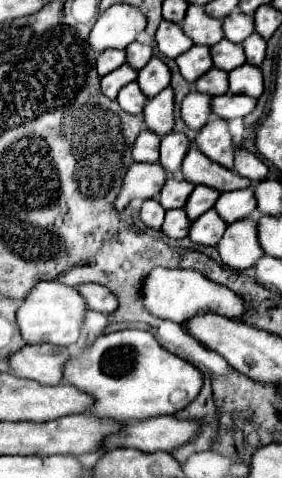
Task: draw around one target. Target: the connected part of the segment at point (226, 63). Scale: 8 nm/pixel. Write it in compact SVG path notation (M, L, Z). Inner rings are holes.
M222 39L218 45L210 47L210 55L212 55L214 67L218 67L222 71L232 71L232 69L246 63L246 57L242 53L242 45L230 43L226 39Z

